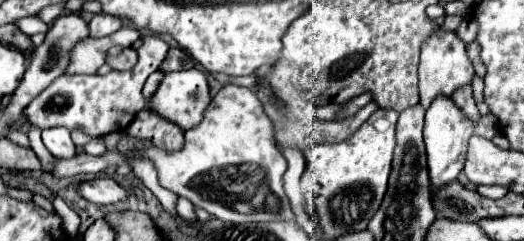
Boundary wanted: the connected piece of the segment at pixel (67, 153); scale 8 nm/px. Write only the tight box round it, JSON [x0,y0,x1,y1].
[42,127,76,157]

